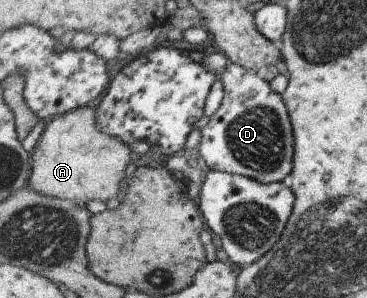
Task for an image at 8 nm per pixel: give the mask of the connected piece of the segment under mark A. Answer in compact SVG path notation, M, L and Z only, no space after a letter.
M90 106L53 117L44 128L31 153L32 174L28 186L40 194L62 200L72 200L72 202L83 205L90 200L108 202L112 196L116 196L120 192L118 189L120 181L126 179L126 168L132 160L130 145L120 138L104 134L96 122L96 108L90 108Z

